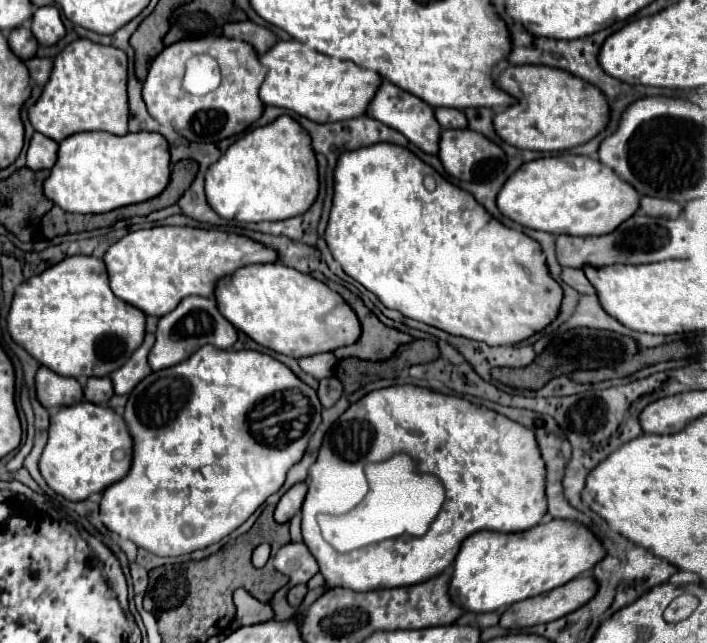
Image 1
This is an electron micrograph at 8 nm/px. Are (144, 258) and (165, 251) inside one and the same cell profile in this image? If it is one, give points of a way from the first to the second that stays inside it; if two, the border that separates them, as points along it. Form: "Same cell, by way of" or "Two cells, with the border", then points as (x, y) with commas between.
Same cell, by way of (155, 256)

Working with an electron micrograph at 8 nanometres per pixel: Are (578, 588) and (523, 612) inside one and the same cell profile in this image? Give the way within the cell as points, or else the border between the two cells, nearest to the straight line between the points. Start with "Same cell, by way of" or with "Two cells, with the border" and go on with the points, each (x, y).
Same cell, by way of (557, 612)

